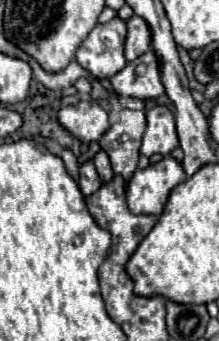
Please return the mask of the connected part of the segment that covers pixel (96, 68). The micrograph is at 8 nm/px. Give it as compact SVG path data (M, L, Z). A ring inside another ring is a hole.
M119 17L105 25L95 25L95 29L89 33L89 37L81 43L77 51L77 63L99 81L111 79L127 63L123 55L125 33L125 21L121 21ZM101 31L115 31L119 35L119 43L115 47L107 45L105 41L101 41Z

